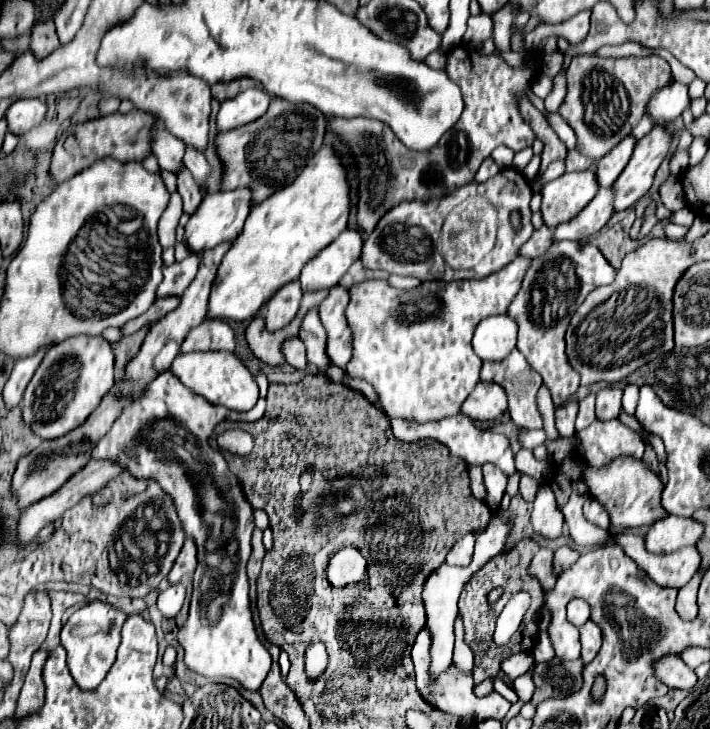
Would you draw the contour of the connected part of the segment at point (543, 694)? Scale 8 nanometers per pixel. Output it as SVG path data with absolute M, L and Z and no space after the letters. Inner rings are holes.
M553 659L549 665L535 665L531 671L535 673L535 695L531 699L533 705L539 705L545 699L551 697L567 697L571 693L577 693L583 685L581 673L583 673L583 661L561 661Z

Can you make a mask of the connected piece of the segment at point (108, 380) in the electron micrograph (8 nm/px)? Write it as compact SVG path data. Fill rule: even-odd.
M73 337L53 345L23 395L23 421L41 439L57 439L79 427L113 387L113 349L101 337Z

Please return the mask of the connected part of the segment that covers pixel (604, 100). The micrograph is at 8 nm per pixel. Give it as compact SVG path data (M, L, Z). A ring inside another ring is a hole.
M577 55L571 59L567 69L567 95L559 107L559 113L577 133L577 149L597 161L631 133L631 121L635 121L635 125L641 121L651 93L669 83L671 69L665 59L655 55L643 59ZM587 107L597 109L595 117L587 115Z

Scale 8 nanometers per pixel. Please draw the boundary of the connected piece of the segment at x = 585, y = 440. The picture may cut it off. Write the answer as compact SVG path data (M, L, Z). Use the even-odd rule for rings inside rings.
M613 419L591 423L589 429L581 431L577 451L591 467L603 467L615 461L615 457L641 459L645 443L635 431Z

